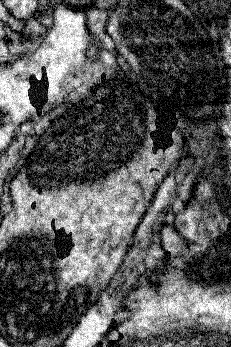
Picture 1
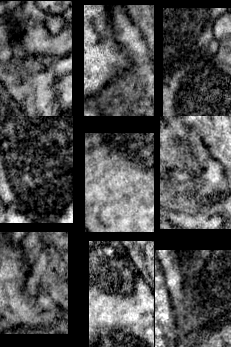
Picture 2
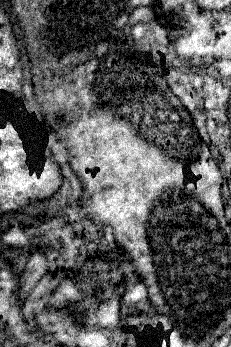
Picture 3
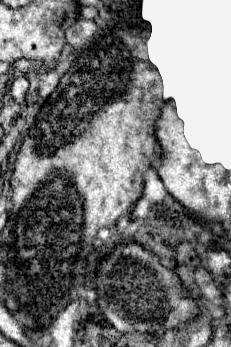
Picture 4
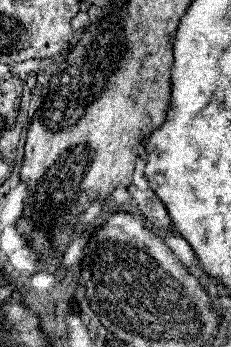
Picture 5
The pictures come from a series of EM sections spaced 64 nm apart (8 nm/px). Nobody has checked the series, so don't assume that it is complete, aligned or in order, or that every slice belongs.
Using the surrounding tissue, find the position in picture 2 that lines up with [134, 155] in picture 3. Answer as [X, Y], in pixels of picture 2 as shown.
[141, 172]

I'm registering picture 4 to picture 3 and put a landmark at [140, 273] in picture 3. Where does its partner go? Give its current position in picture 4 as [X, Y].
[90, 273]

